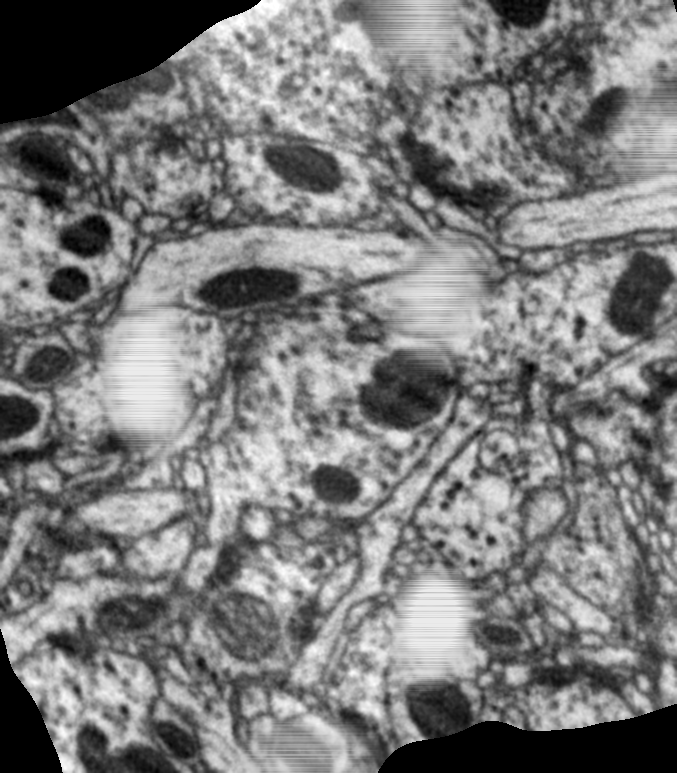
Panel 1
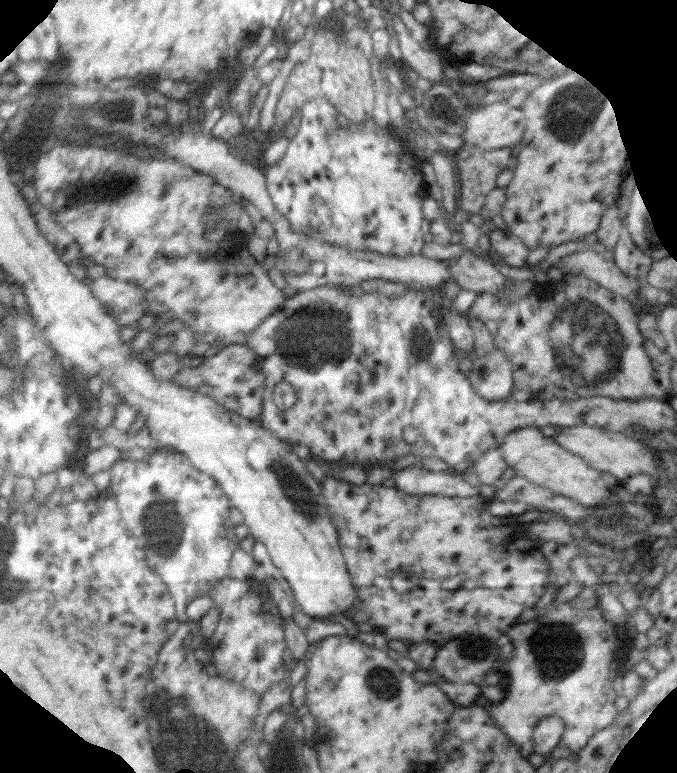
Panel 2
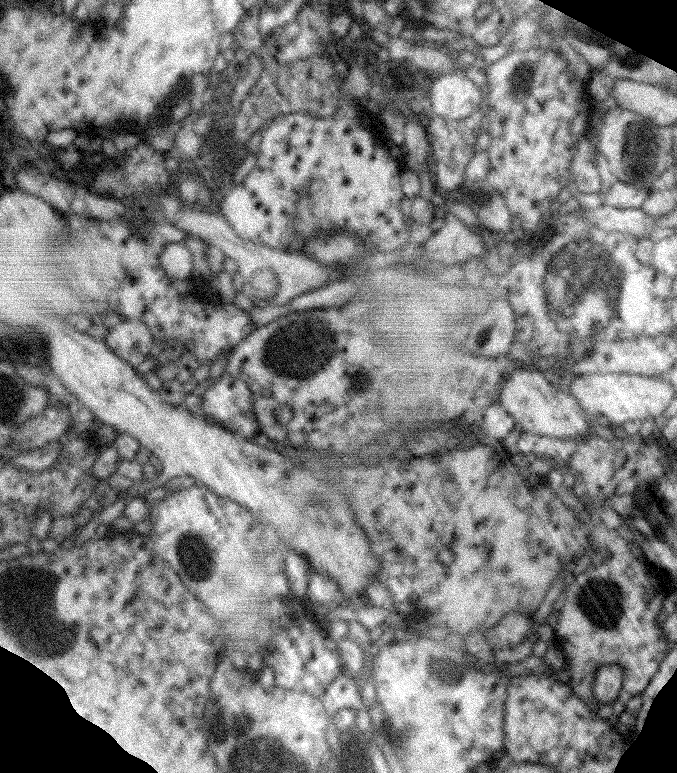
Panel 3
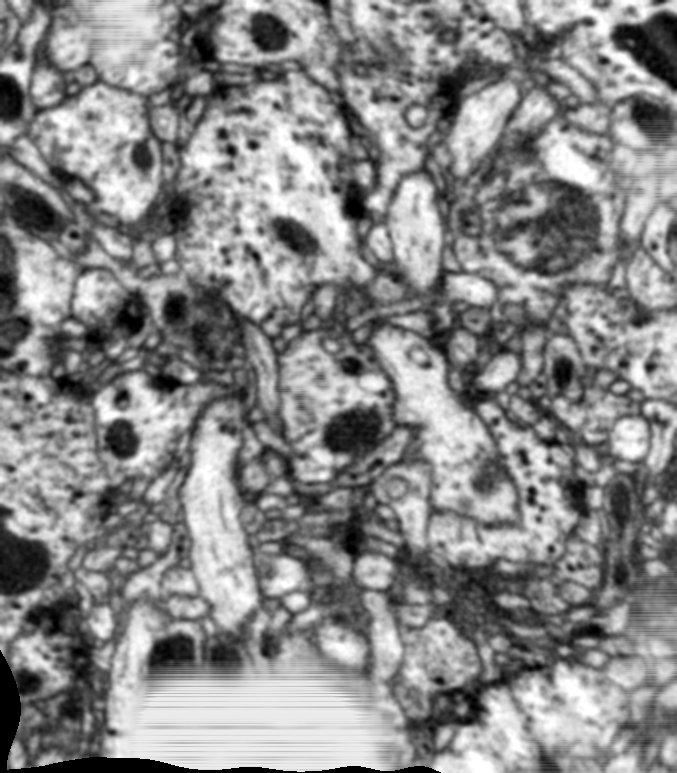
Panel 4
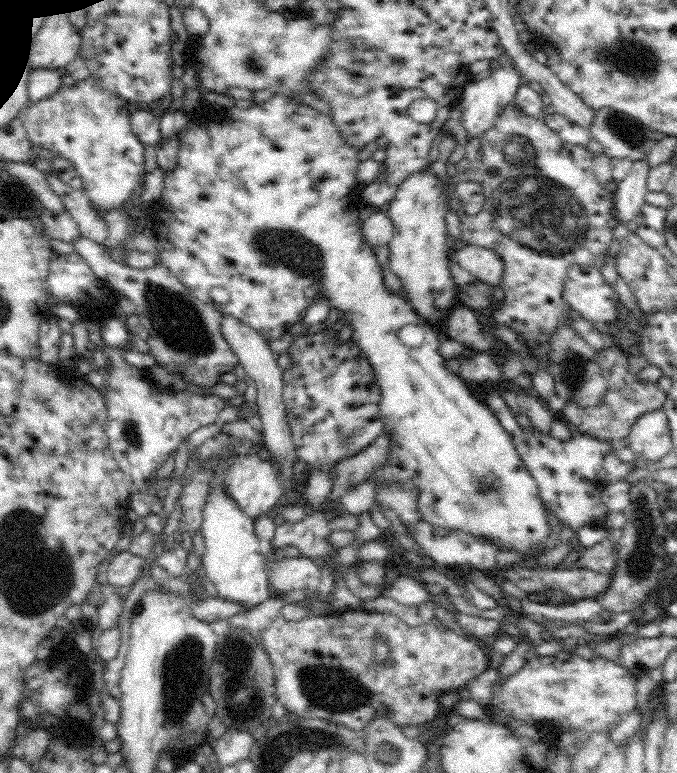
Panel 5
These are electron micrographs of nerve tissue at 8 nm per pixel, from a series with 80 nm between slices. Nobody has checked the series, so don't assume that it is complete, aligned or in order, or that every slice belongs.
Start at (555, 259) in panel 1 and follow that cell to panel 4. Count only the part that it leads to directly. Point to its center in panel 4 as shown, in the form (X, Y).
(278, 575)

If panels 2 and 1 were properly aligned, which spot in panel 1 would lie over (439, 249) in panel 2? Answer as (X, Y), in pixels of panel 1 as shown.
(401, 546)

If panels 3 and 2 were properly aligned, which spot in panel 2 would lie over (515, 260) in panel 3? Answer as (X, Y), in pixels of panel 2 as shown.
(521, 298)

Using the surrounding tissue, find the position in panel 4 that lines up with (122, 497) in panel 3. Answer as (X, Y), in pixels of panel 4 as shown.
(136, 523)

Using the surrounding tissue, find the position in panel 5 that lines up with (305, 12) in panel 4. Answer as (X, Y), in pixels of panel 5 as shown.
(292, 37)

